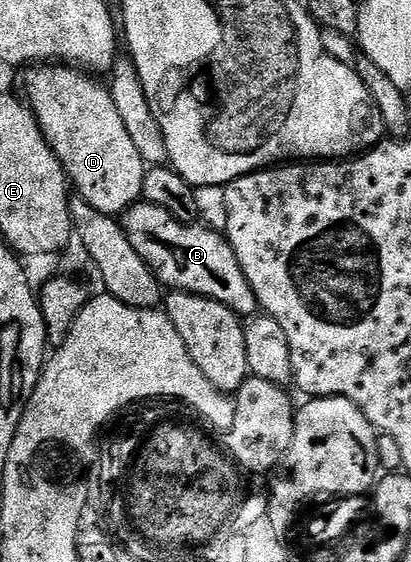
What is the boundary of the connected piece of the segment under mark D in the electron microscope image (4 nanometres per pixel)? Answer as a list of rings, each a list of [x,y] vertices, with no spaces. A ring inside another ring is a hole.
[[[34,66],[27,72],[30,72],[26,76],[25,92],[28,107],[42,130],[42,139],[48,142],[62,164],[73,191],[106,216],[117,217],[139,203],[148,165],[140,158],[140,150],[136,150],[136,145],[132,143],[132,137],[120,119],[120,110],[116,110],[116,102],[112,102],[109,87],[105,83],[97,84],[93,75],[74,66]]]

